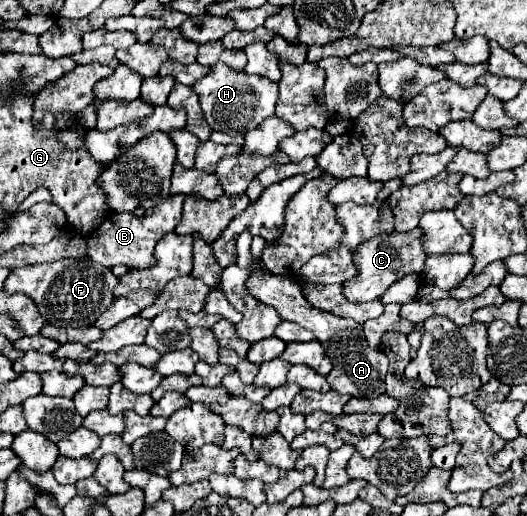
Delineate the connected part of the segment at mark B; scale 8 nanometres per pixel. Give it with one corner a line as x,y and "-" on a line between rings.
183,195
169,197
167,201
161,201
155,209
149,209
143,217
137,217
133,213
111,213
89,237
87,237
87,255
105,265
127,265
129,269
143,269
151,265
153,249
157,241
175,231
175,227
181,223
181,207
183,207

